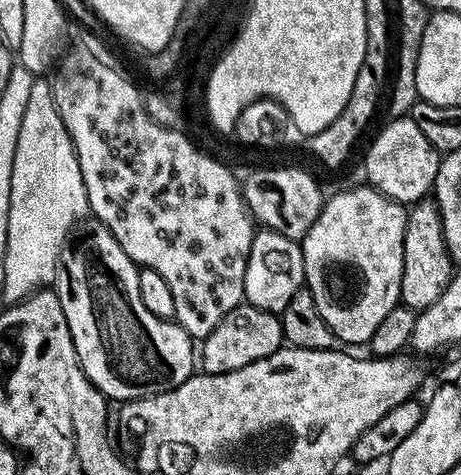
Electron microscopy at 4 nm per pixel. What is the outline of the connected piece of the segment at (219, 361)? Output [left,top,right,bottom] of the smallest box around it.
[199,306,283,374]

